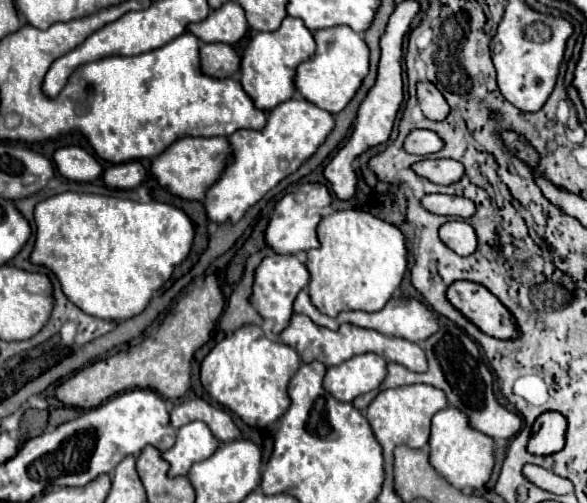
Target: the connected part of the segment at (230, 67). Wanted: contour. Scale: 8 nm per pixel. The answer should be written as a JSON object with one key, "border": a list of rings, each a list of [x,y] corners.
{"border":[[[203,43],[201,47],[201,73],[215,79],[239,77],[239,55],[231,45]]]}

